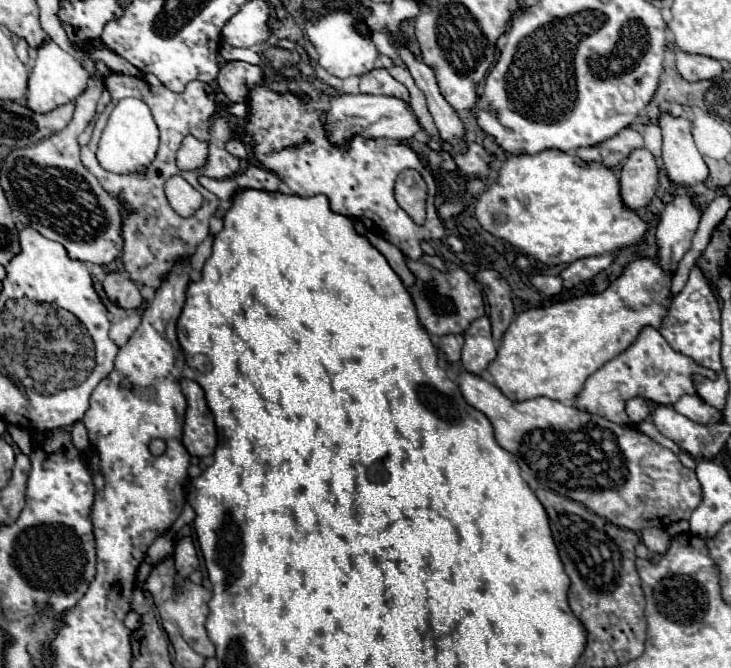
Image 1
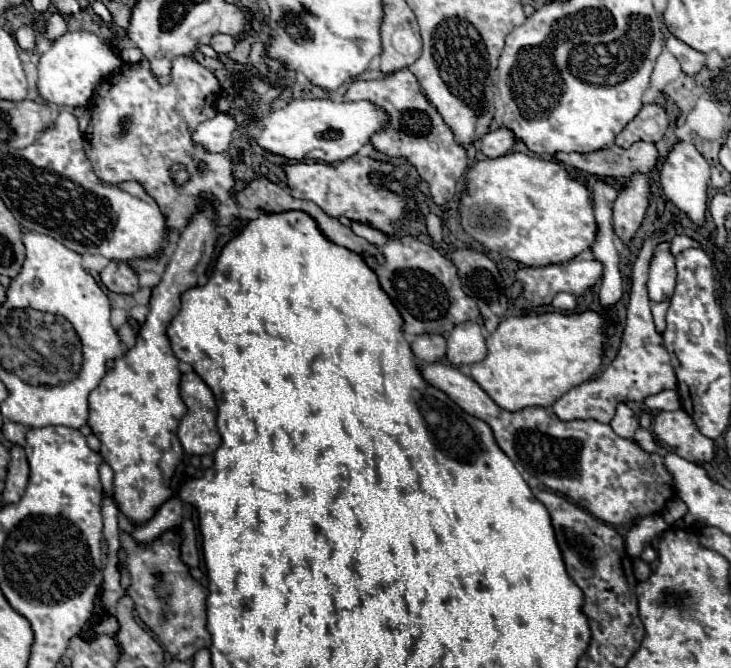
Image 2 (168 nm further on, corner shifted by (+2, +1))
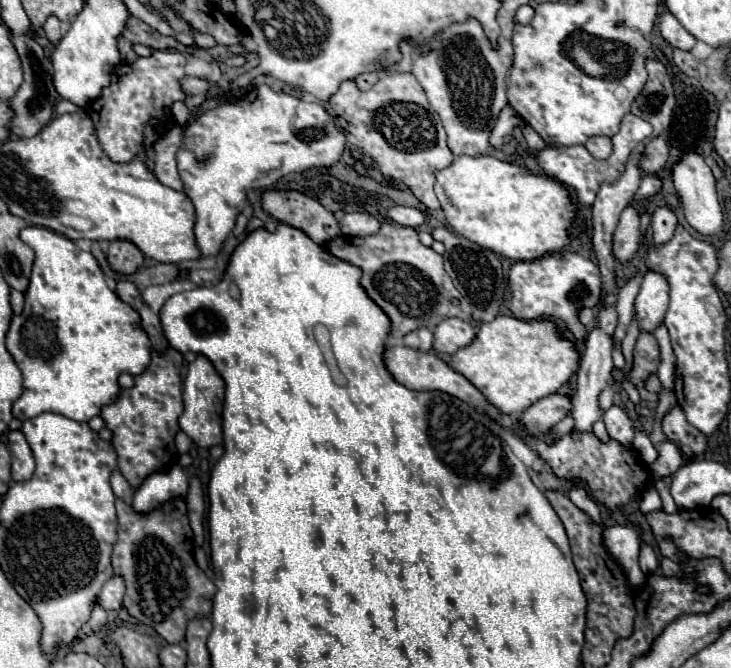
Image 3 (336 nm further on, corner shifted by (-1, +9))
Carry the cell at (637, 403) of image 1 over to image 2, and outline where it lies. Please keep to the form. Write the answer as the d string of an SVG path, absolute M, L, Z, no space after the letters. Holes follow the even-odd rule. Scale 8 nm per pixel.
M619 404L619 406L617 406L617 414L615 414L615 418L613 418L609 424L611 424L613 430L615 430L617 434L621 434L623 438L633 438L635 430L639 428L637 418L635 418L633 410L631 410L627 404Z

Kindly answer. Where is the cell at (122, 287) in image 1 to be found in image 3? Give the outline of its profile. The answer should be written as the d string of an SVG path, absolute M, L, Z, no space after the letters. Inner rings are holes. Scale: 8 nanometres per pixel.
M112 240L108 250L110 268L120 274L132 274L144 262L144 254L130 240Z

